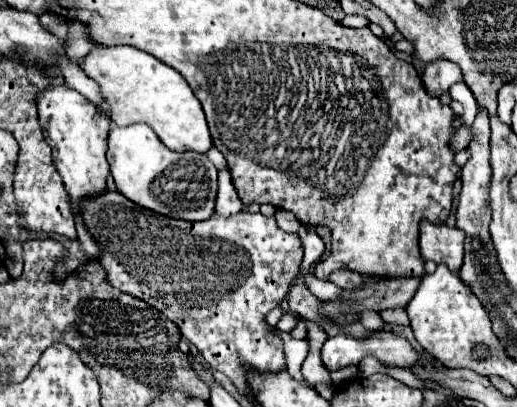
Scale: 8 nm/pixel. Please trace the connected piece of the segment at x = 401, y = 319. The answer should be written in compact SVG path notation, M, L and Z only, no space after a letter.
M394 308L394 310L384 310L382 314L382 320L388 322L388 324L402 324L402 326L408 326L408 314L404 308Z

